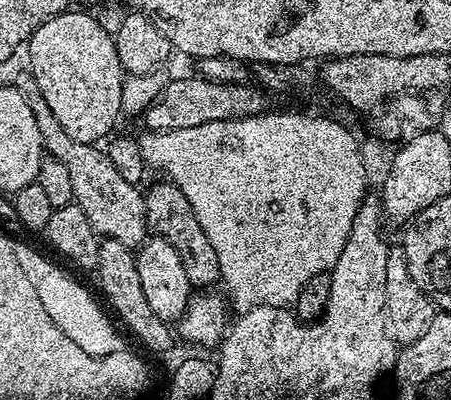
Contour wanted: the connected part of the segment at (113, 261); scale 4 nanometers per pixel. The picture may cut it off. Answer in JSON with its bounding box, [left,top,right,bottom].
[95,239,173,351]

